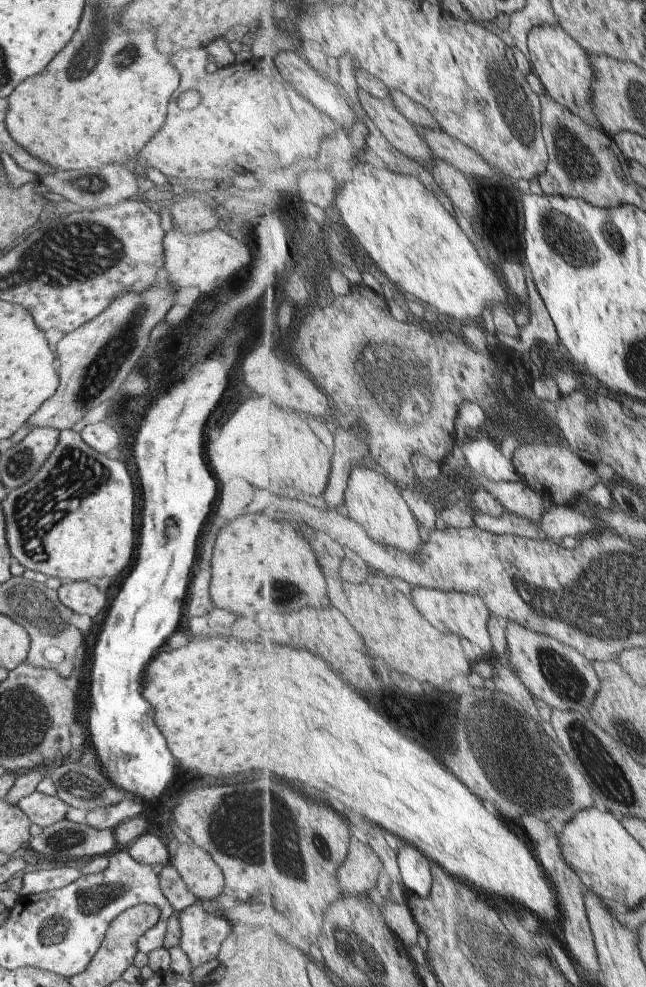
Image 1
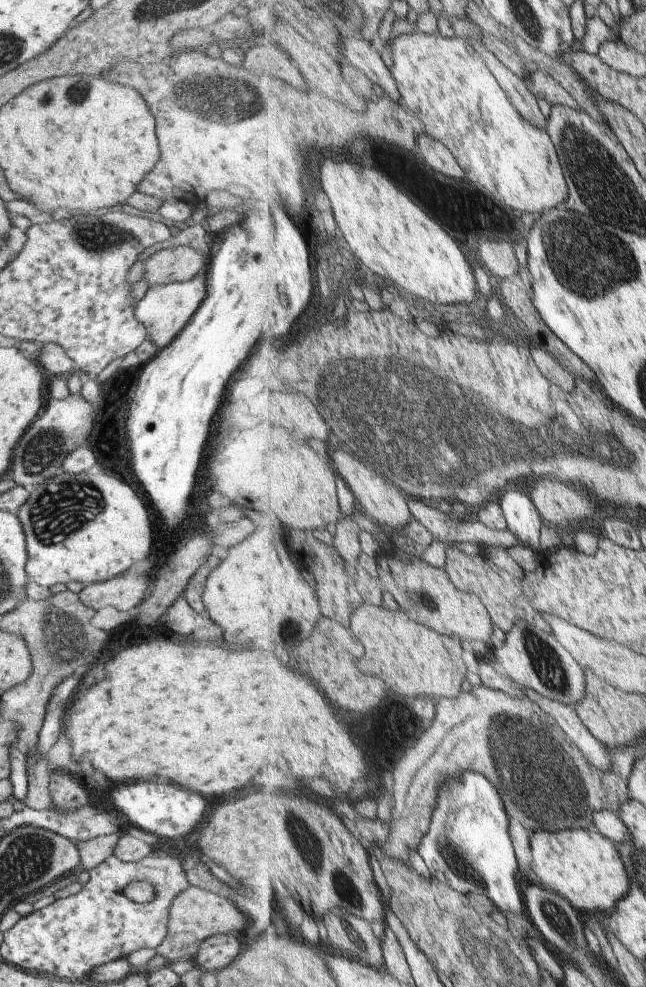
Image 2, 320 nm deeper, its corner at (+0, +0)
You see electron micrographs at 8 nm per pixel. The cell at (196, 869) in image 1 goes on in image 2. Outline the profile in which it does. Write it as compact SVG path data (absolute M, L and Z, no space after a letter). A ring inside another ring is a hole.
M191 885L171 901L165 938L154 949L157 954L163 956L167 964L179 960L195 963L196 952L201 943L209 937L235 935L246 938L250 932L250 915L251 911L244 912L238 909L226 898Z

